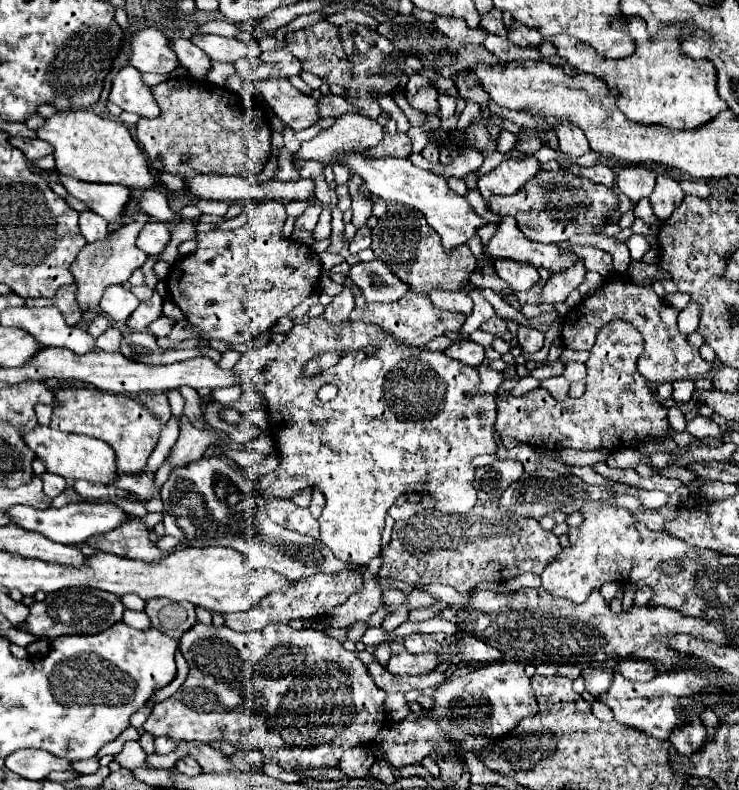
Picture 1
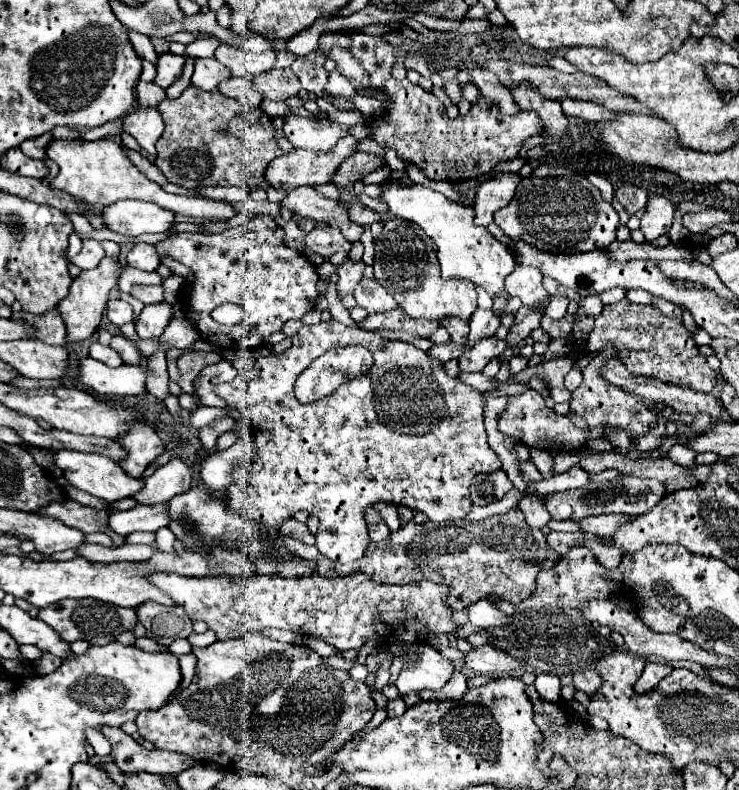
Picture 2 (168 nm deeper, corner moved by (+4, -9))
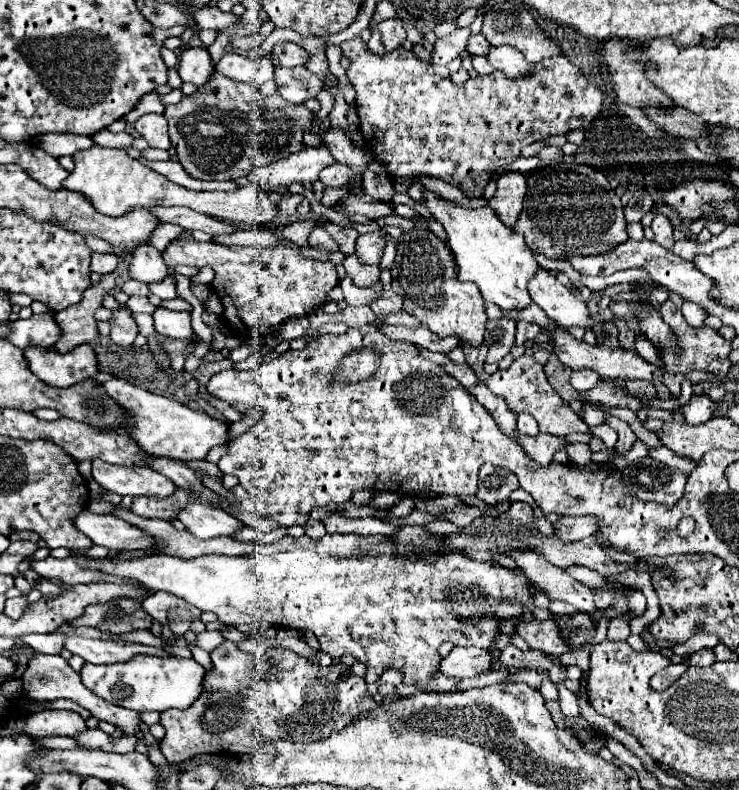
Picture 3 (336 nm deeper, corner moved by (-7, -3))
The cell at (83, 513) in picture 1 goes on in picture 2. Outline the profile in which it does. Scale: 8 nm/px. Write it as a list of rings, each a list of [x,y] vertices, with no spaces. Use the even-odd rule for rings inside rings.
[[[139,505],[129,511],[113,511],[107,521],[107,529],[115,535],[129,535],[133,531],[157,531],[167,525],[165,505]]]

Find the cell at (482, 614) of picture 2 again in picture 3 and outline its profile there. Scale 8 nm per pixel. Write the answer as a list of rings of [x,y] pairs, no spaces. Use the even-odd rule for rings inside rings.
[[[530,619],[530,621],[520,621],[520,625],[516,627],[516,633],[520,637],[526,639],[526,643],[532,649],[544,651],[548,655],[562,655],[566,651],[570,651],[572,647],[566,643],[566,639],[562,637],[562,631],[558,627],[558,623],[554,619],[546,619],[546,621],[538,621],[538,619]]]

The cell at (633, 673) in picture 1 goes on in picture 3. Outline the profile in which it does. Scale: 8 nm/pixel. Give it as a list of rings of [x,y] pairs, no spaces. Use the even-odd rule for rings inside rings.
[[[678,663],[678,665],[668,665],[666,669],[662,669],[660,673],[656,673],[654,677],[652,677],[652,687],[656,689],[656,691],[664,691],[666,687],[670,687],[680,675],[684,675],[686,673],[686,669],[688,669],[688,665],[686,663]]]

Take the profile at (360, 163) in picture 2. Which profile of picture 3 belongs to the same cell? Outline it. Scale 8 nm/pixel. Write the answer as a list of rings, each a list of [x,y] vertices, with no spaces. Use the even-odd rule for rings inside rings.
[[[334,163],[326,169],[320,171],[318,175],[318,181],[324,185],[324,187],[344,187],[348,183],[348,177],[350,177],[350,169],[346,165],[340,165],[340,163]]]

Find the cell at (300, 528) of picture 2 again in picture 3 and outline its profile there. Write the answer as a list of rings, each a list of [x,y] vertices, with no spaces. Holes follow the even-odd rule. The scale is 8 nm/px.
[[[310,519],[310,521],[306,523],[306,535],[308,535],[310,539],[314,539],[314,541],[322,539],[322,537],[326,535],[324,523],[322,523],[322,521],[314,521],[314,519]]]

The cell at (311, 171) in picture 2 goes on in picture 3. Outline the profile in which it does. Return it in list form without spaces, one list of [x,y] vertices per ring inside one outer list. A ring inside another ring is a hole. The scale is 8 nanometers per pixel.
[[[304,147],[288,159],[280,159],[266,167],[254,167],[248,173],[248,179],[256,187],[262,187],[262,191],[270,193],[292,183],[314,183],[318,173],[332,163],[334,157],[326,147]]]

